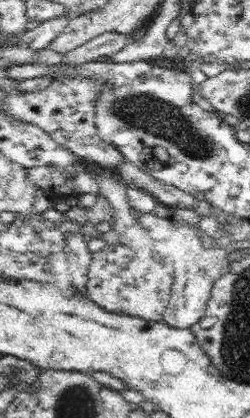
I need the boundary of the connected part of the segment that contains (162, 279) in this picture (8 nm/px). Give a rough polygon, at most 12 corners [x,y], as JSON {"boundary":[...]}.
{"boundary":[[121,244],[92,253],[88,297],[163,319],[173,263]]}

